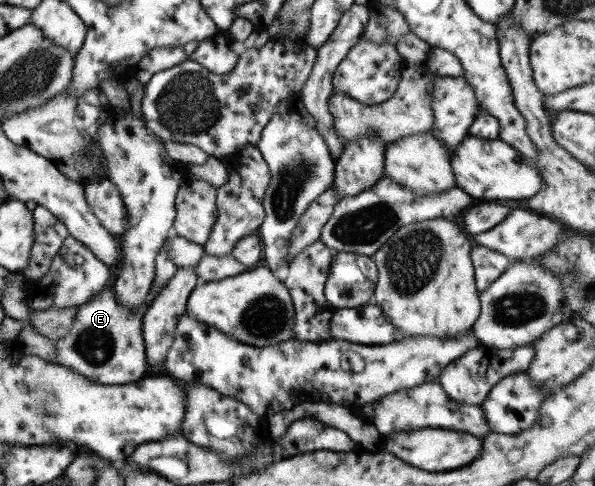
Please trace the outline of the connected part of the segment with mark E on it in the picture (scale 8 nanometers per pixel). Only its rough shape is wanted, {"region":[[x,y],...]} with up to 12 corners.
{"region":[[168,237],[147,302],[80,305],[56,363],[103,385],[146,376],[144,312],[177,270]]}

